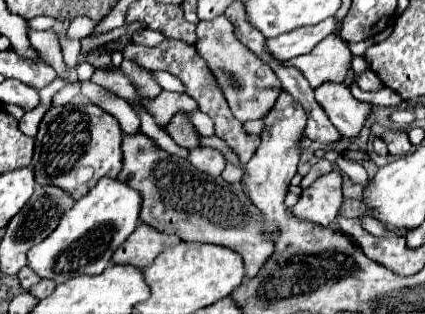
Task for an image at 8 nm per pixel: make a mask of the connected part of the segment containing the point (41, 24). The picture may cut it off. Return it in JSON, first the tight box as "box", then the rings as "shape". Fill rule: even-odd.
{"box":[28,16,55,30],"shape":[[[38,16],[28,20],[28,27],[31,30],[44,30],[52,28],[55,24],[55,19],[52,17]]]}

